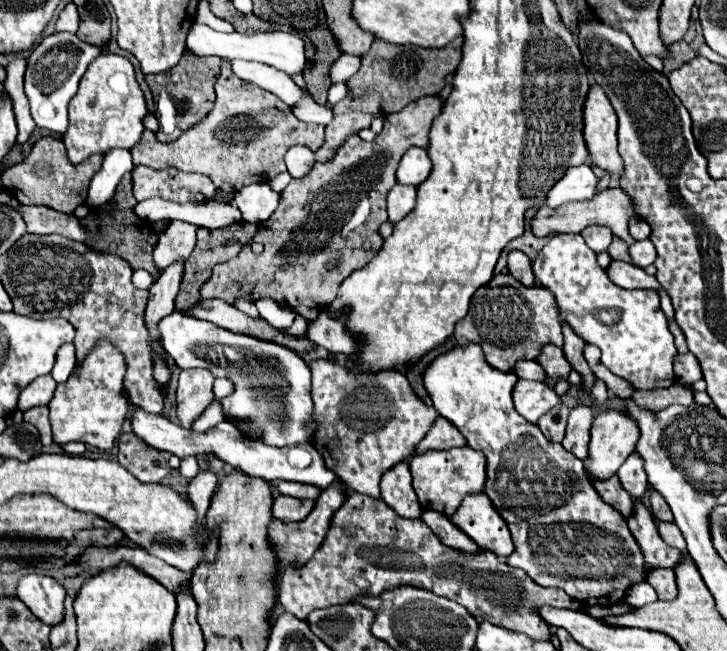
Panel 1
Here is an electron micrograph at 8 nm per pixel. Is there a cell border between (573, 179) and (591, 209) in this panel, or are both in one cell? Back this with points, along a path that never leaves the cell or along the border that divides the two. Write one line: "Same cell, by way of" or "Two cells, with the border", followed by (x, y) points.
Two cells, with the border (545, 205), (551, 206), (555, 209), (561, 208), (561, 205), (571, 204), (572, 202), (591, 200), (594, 196), (596, 196), (596, 194), (599, 193)

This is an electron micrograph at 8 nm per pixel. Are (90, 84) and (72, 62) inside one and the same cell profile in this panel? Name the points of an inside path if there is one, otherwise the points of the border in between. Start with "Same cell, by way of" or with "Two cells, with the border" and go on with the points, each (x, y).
Two cells, with the border (63, 135), (68, 129), (68, 106), (70, 100), (76, 95), (80, 80), (88, 66), (92, 63), (92, 60), (95, 60), (105, 49)

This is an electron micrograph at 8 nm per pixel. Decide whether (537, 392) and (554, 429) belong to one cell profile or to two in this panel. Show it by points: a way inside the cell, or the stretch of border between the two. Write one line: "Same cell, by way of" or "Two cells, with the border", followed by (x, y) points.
Two cells, with the border (537, 424), (538, 420), (542, 416), (544, 416), (546, 412), (549, 412), (552, 408), (555, 408), (559, 403), (563, 401)

